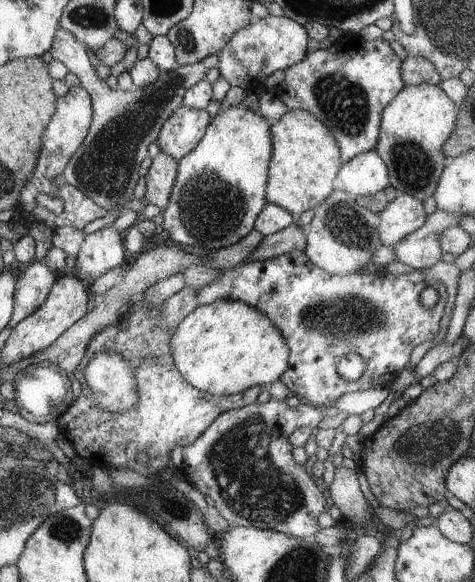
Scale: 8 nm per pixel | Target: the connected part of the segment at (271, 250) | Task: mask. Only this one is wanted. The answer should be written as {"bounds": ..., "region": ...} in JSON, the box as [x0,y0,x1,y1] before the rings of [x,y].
{"bounds":[245,220,307,263],"region":[[[298,220],[275,234],[263,237],[257,248],[245,260],[245,263],[264,261],[276,256],[290,253],[292,250],[304,250],[307,231],[298,228]]]}

